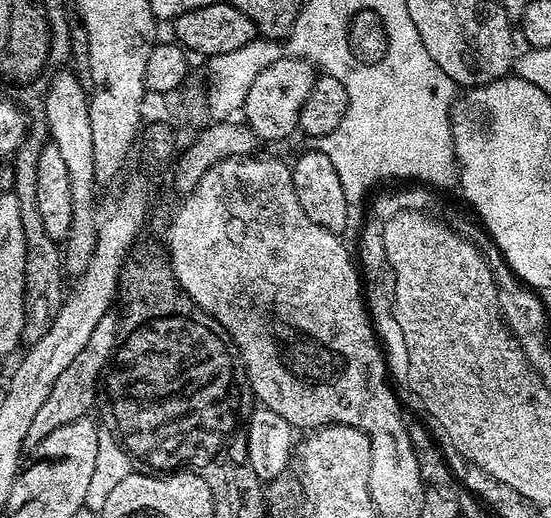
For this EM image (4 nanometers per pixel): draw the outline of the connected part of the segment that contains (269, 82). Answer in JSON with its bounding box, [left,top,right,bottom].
[241,55,317,142]

